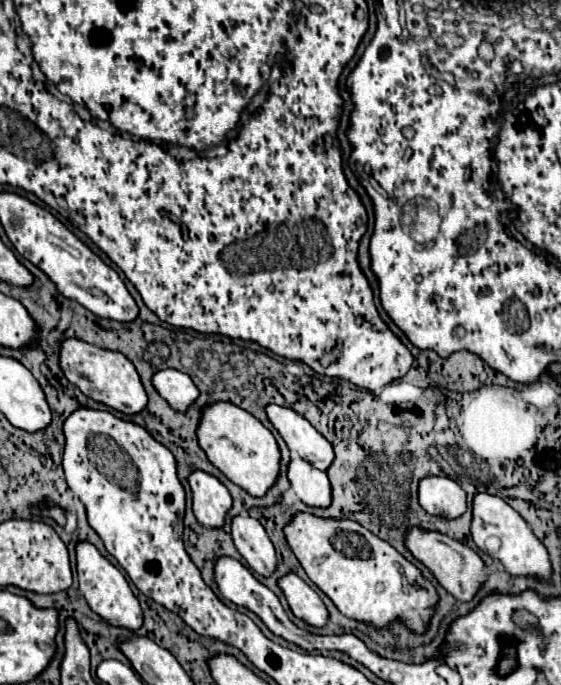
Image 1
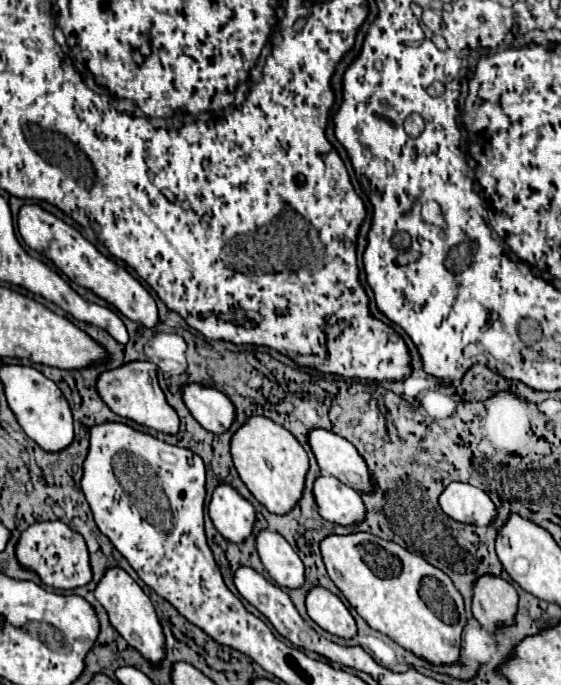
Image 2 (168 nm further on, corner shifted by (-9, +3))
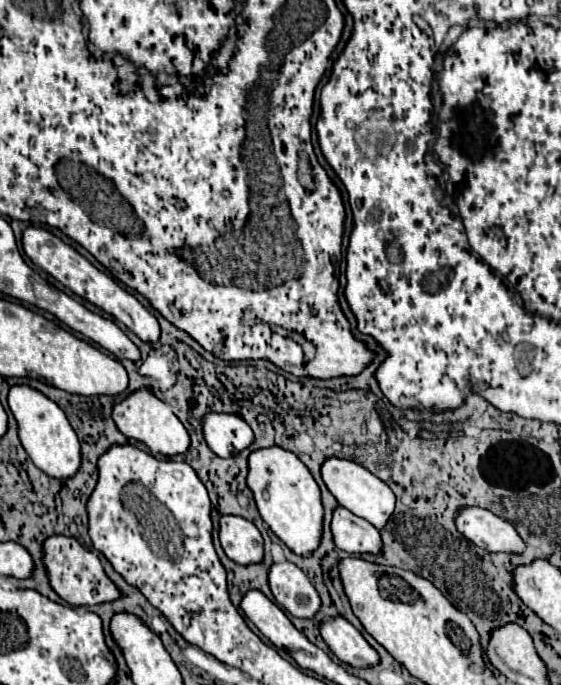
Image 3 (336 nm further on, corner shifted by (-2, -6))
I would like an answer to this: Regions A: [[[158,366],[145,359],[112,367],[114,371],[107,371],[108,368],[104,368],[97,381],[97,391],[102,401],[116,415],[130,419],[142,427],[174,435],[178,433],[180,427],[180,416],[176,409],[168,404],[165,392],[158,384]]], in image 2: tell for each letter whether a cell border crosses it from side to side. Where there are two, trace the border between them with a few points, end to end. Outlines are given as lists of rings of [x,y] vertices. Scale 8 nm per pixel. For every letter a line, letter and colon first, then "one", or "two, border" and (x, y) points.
A: one

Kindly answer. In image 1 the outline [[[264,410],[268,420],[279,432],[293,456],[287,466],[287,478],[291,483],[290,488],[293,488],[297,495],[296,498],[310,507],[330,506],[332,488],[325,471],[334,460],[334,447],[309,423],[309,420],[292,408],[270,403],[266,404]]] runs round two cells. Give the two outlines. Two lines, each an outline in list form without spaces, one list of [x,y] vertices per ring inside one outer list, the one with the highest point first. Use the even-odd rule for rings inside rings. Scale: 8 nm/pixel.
[[[275,403],[266,404],[266,416],[279,432],[292,456],[301,457],[318,470],[326,471],[333,462],[334,447],[292,408]]]
[[[293,456],[287,466],[287,478],[290,488],[295,491],[297,499],[312,507],[326,507],[331,504],[331,485],[327,474],[315,466]]]

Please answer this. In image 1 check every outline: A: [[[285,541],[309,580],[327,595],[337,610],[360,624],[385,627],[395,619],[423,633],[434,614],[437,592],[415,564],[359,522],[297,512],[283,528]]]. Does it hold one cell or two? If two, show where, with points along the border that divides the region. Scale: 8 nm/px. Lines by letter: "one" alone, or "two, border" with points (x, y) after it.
A: one

